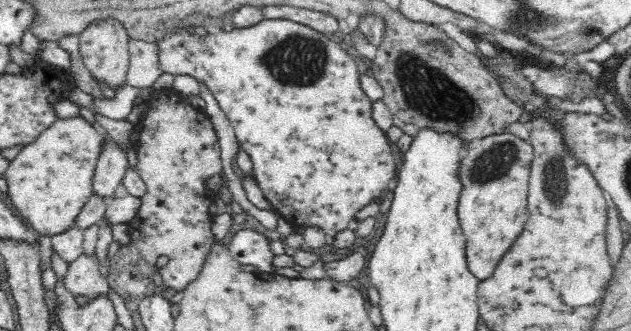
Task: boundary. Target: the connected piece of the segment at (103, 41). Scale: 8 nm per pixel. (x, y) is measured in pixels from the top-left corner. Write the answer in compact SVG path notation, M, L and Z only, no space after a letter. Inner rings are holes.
M113 16L94 18L77 34L77 38L79 38L79 56L92 76L105 81L110 87L121 86L123 79L126 78L129 58L129 36L125 25Z

